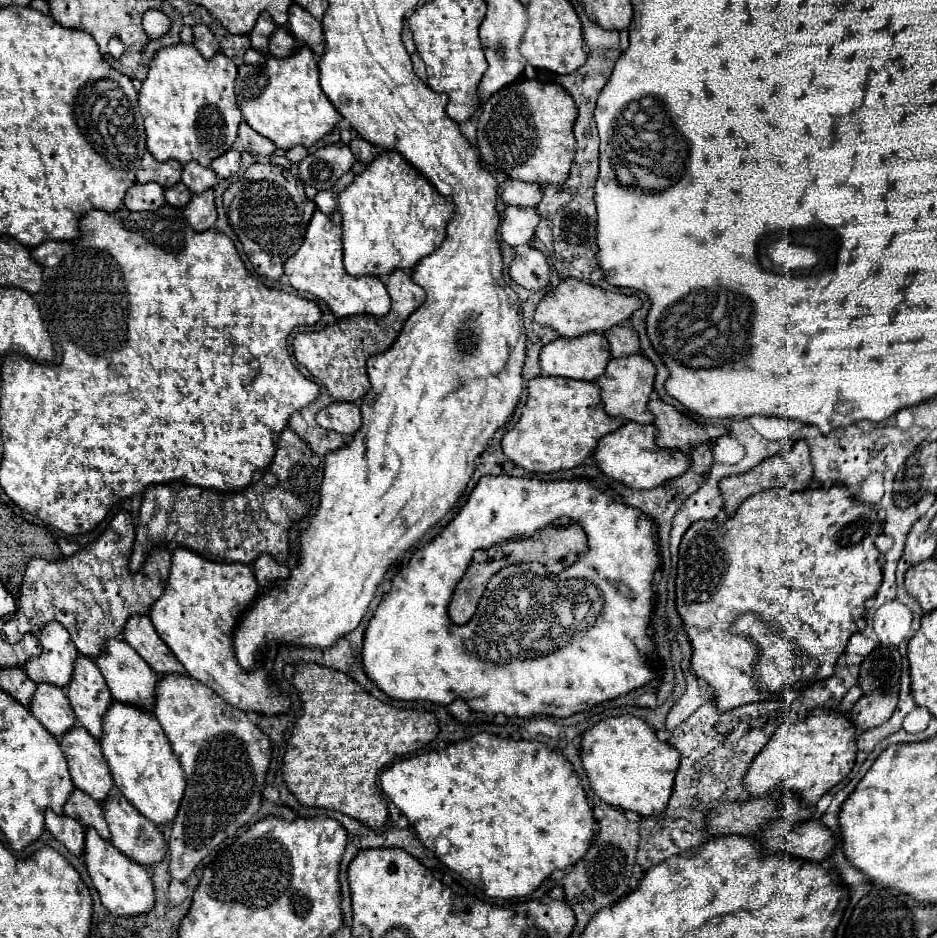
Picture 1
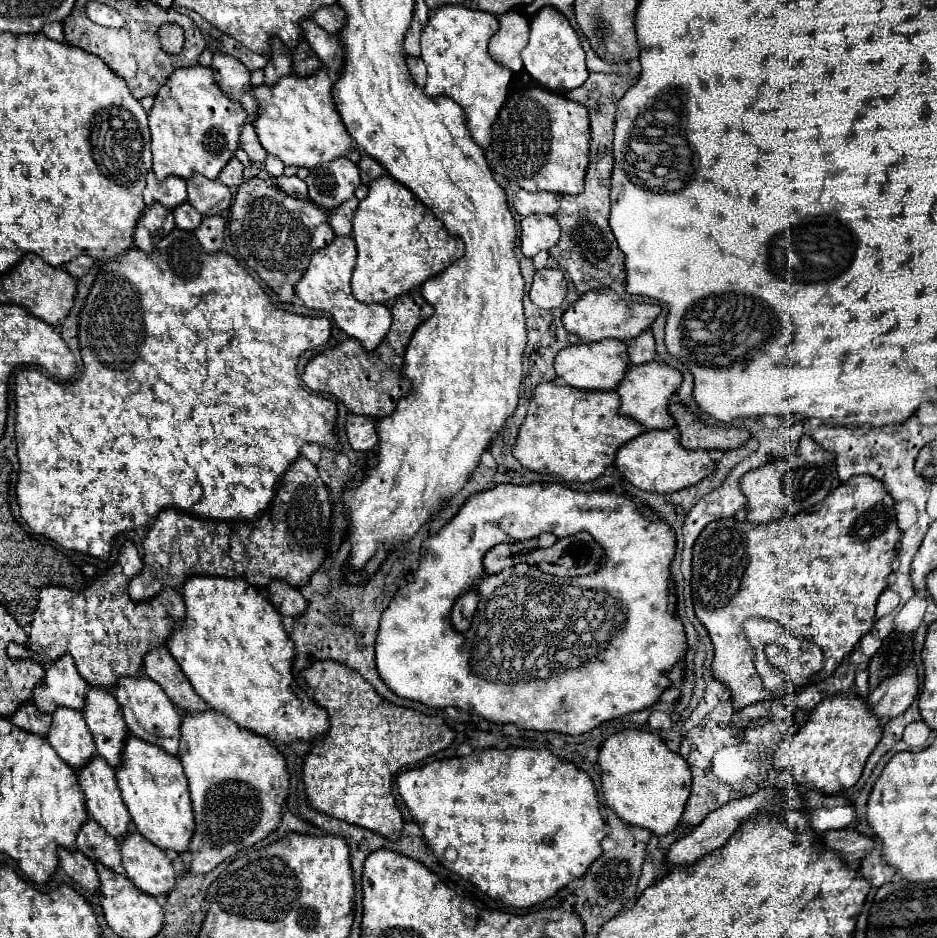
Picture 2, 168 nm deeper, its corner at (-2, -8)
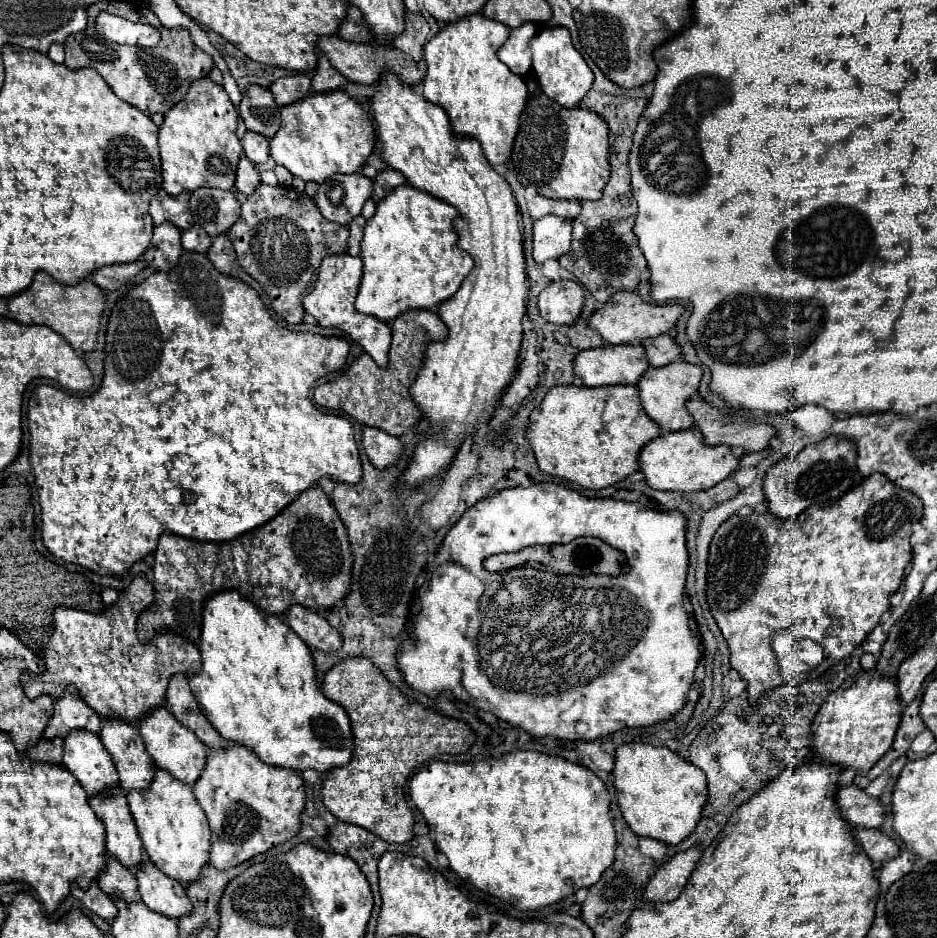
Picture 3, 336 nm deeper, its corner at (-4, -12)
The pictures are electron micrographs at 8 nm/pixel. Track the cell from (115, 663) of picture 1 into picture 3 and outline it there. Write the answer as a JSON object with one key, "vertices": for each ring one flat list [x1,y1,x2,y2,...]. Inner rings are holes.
{"vertices":[[158,706,158,708,150,710,148,716,140,718,136,722,136,728,146,744,148,754,152,756,152,760,158,768,168,770,174,778,178,778,186,784,194,784,194,780,200,776,200,770,206,760,206,752,208,752,206,746,194,736,194,732,190,732,186,726,182,726,178,720,174,720,174,714,166,706]]}

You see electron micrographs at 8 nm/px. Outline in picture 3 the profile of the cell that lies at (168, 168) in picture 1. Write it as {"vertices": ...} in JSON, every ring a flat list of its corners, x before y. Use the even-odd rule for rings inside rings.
{"vertices":[[158,190,156,196,150,202,150,216,154,224,162,222,172,222,174,226,186,230,192,226,192,216,190,216,190,192,182,192,178,196,170,196,166,190]]}

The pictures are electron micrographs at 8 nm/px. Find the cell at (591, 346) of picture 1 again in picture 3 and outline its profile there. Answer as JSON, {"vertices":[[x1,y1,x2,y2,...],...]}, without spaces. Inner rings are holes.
{"vertices":[[620,344,582,350,574,358,574,374,582,386,636,384,648,368,642,344]]}

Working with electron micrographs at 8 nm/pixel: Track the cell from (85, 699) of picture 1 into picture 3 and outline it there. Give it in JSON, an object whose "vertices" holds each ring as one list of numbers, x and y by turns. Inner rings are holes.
{"vertices":[[110,716,104,718,98,736,114,760,120,786,126,792,146,788,146,784,150,784,150,776,154,774,154,762,146,752,136,726,122,718]]}

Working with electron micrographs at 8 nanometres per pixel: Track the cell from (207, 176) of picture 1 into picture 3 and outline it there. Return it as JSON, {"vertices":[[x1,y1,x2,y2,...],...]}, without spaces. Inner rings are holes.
{"vertices":[[198,188,190,198,192,220,200,224,210,236,228,232,228,228,238,220,238,200,232,190,220,188]]}

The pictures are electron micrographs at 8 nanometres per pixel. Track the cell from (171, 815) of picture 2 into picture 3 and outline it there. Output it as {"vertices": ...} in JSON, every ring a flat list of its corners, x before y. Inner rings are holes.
{"vertices":[[156,768,150,786,144,790,130,790,126,798,150,862,154,862,164,874,174,876,182,884,194,882,200,874,200,868,208,862,210,828,202,808,192,794,192,788,182,784,170,772]]}

